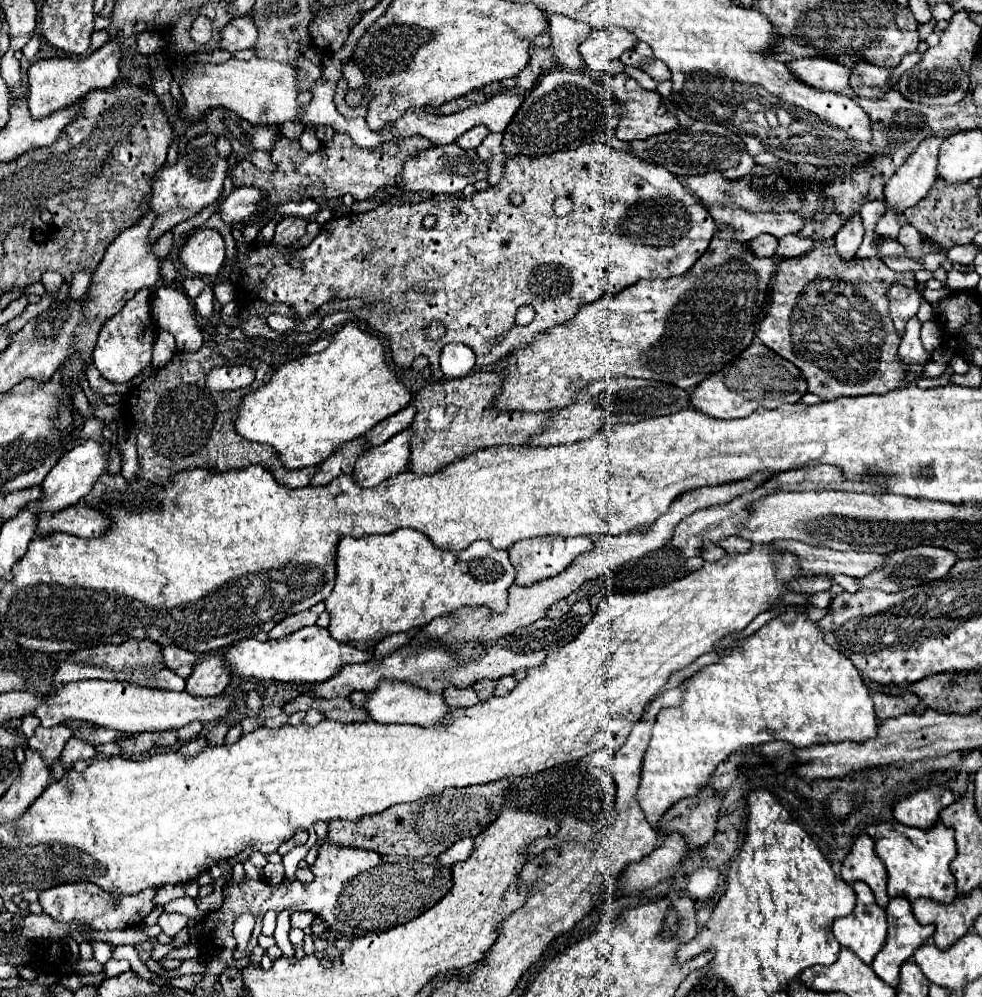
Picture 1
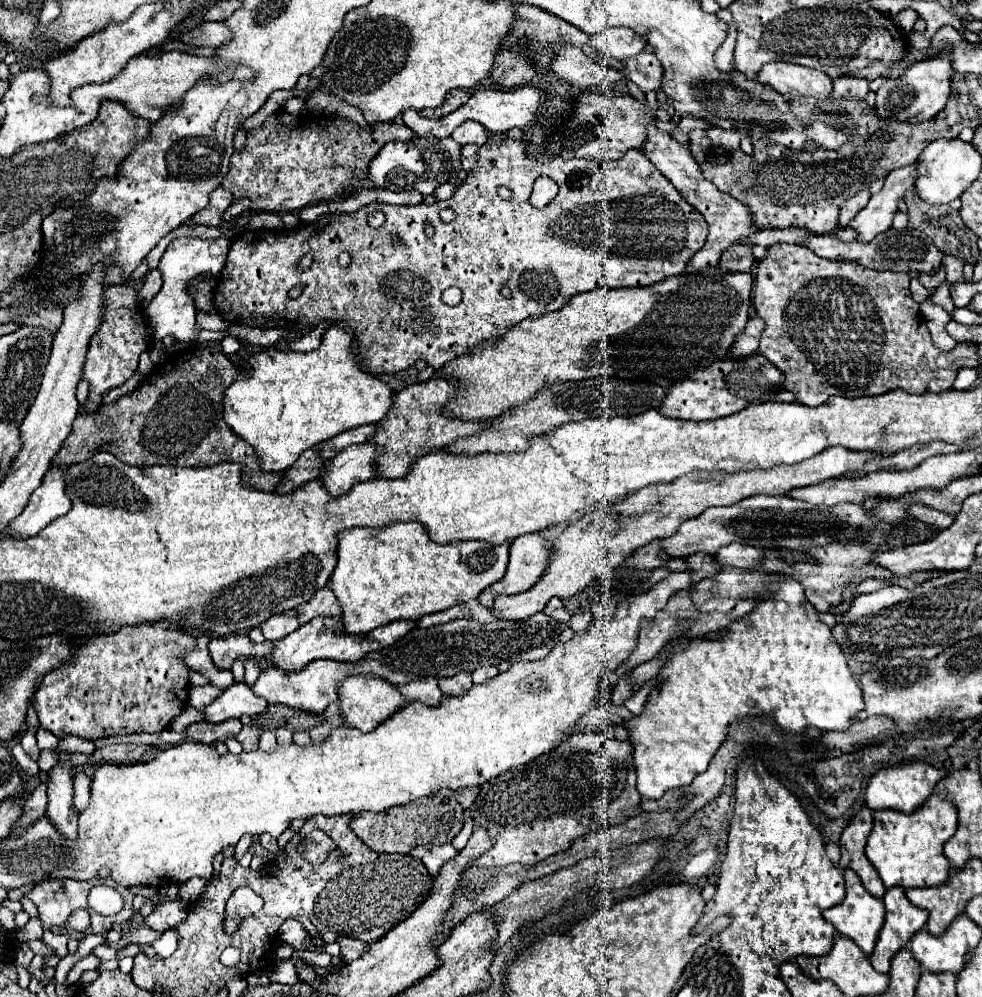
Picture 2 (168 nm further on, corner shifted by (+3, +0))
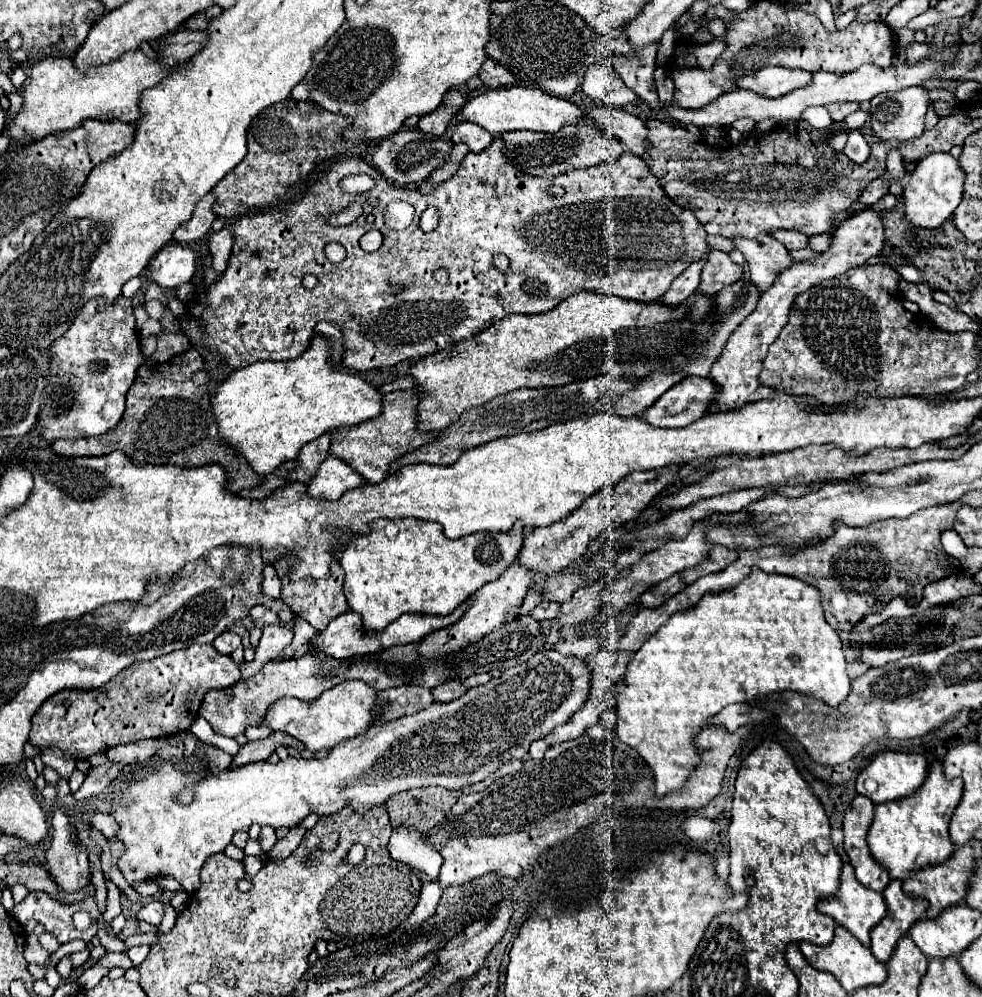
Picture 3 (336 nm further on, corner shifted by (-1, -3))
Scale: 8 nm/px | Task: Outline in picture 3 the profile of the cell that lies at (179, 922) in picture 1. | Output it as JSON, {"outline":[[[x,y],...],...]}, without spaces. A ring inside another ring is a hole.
{"outline":[[[157,900],[149,902],[149,904],[141,906],[141,910],[137,912],[137,920],[145,920],[145,922],[149,922],[153,926],[159,926],[161,920],[163,920],[165,908],[167,908],[167,904],[163,904],[163,902],[157,902]]]}

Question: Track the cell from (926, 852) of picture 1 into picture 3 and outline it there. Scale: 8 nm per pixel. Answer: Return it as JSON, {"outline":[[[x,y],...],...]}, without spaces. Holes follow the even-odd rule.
{"outline":[[[933,764],[917,794],[905,800],[875,806],[875,820],[867,834],[867,844],[875,862],[889,872],[891,880],[907,880],[911,874],[927,866],[943,864],[955,852],[949,840],[949,822],[961,800],[961,794],[961,780],[945,780],[941,766]]]}

